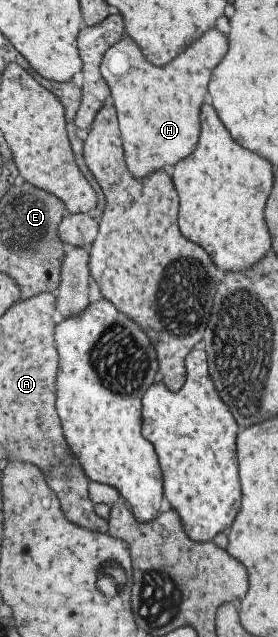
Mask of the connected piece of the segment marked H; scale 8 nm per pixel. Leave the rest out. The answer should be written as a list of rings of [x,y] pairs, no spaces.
[[[207,30],[179,56],[159,68],[143,60],[137,44],[129,38],[119,40],[102,55],[100,74],[116,111],[124,162],[134,178],[143,178],[163,166],[173,166],[193,152],[199,134],[197,116],[207,92],[209,72],[225,52],[225,36],[219,30]]]

